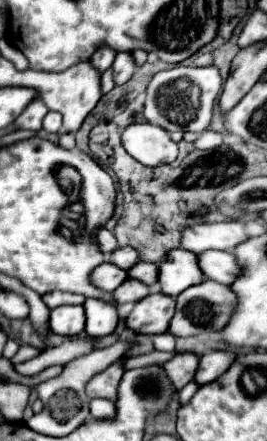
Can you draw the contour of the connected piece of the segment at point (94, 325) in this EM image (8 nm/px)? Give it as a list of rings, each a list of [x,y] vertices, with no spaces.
[[[88,299],[84,303],[84,309],[86,309],[86,333],[90,337],[100,339],[114,333],[118,325],[118,313],[114,305],[100,299]]]

